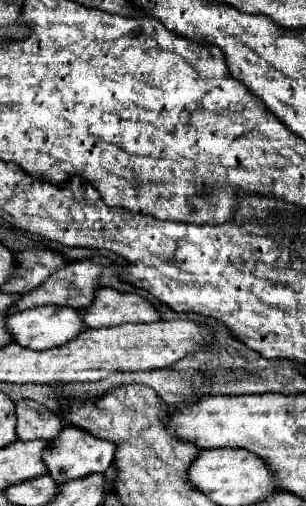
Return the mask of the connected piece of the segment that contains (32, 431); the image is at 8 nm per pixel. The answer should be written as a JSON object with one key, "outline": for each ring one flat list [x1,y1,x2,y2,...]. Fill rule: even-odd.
{"outline":[[31,400,17,402,17,436,19,440,51,440,63,430,63,418,47,408,31,410]]}

